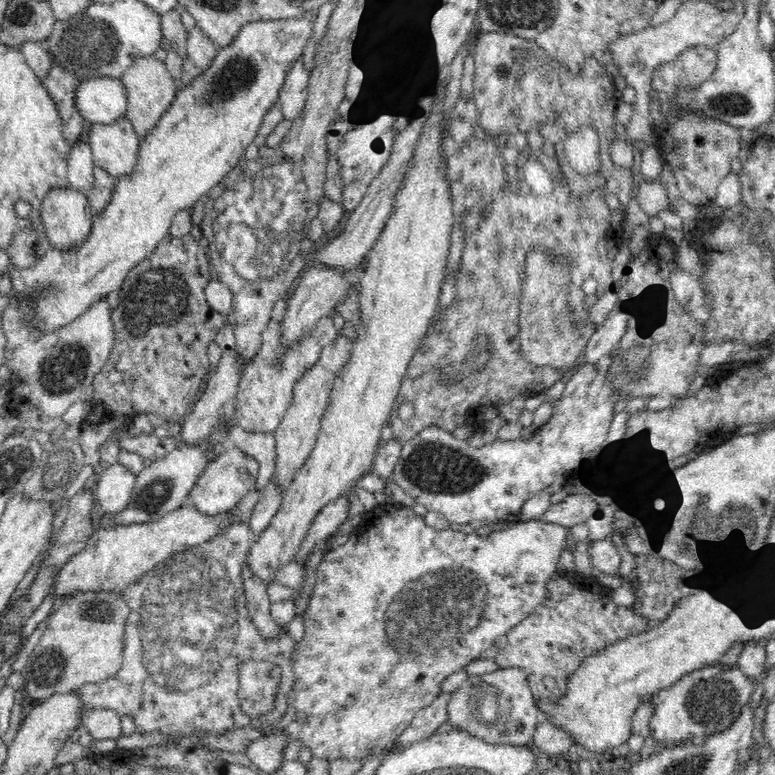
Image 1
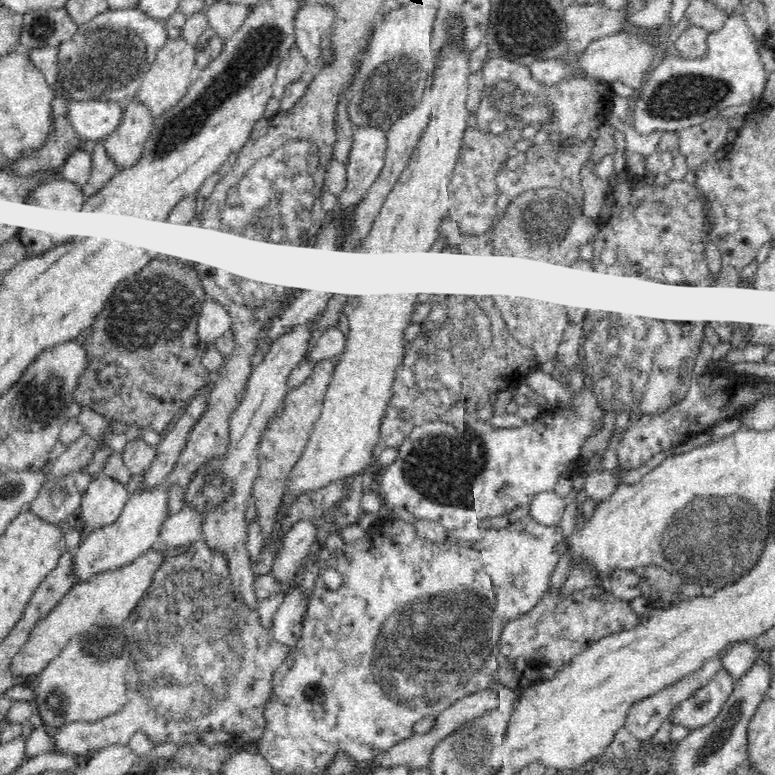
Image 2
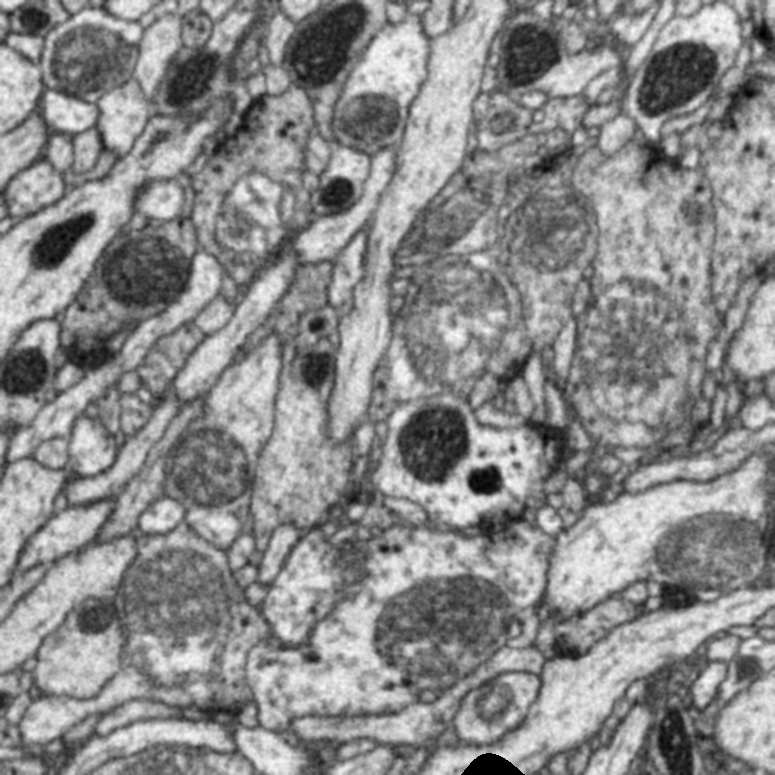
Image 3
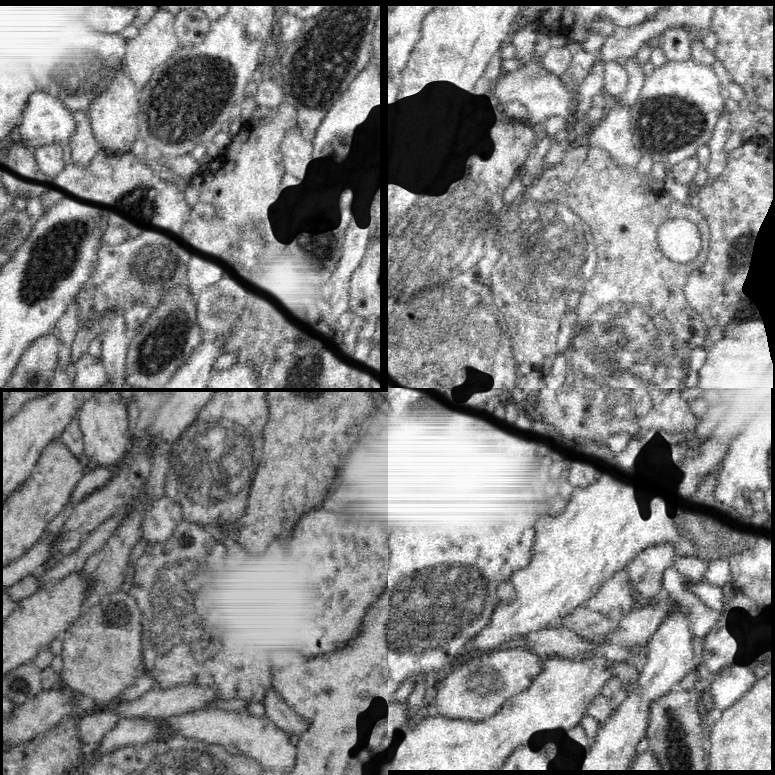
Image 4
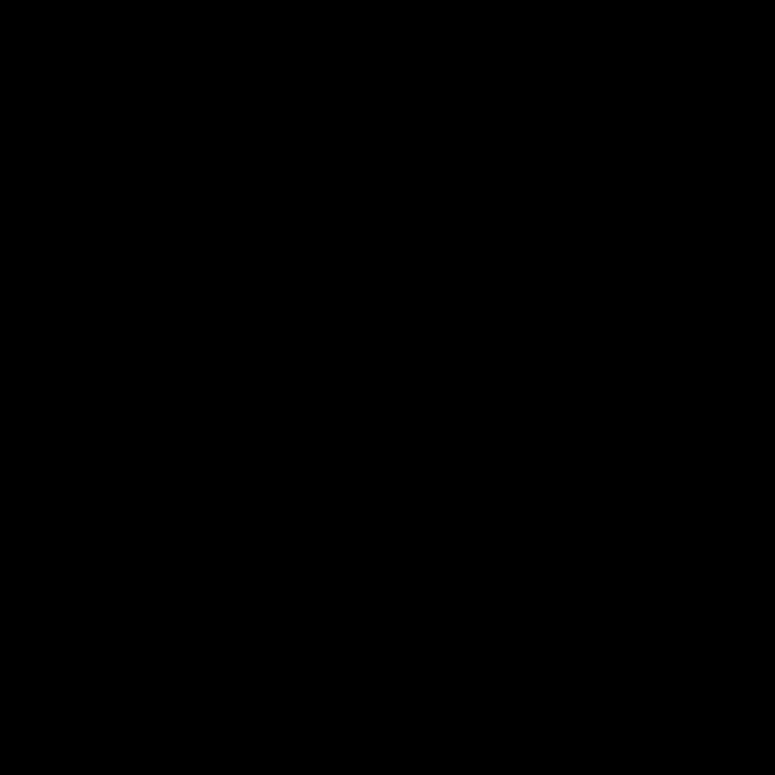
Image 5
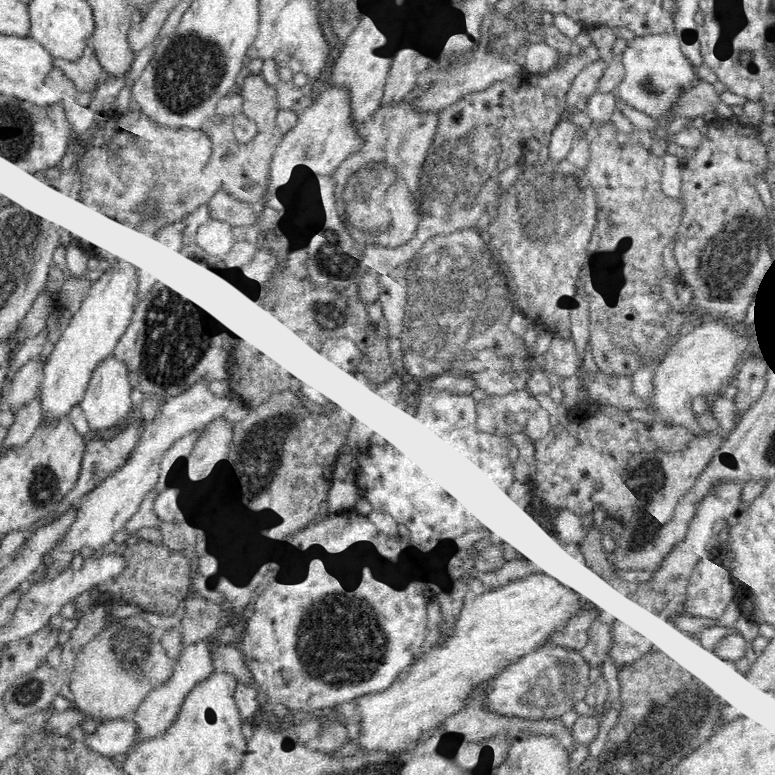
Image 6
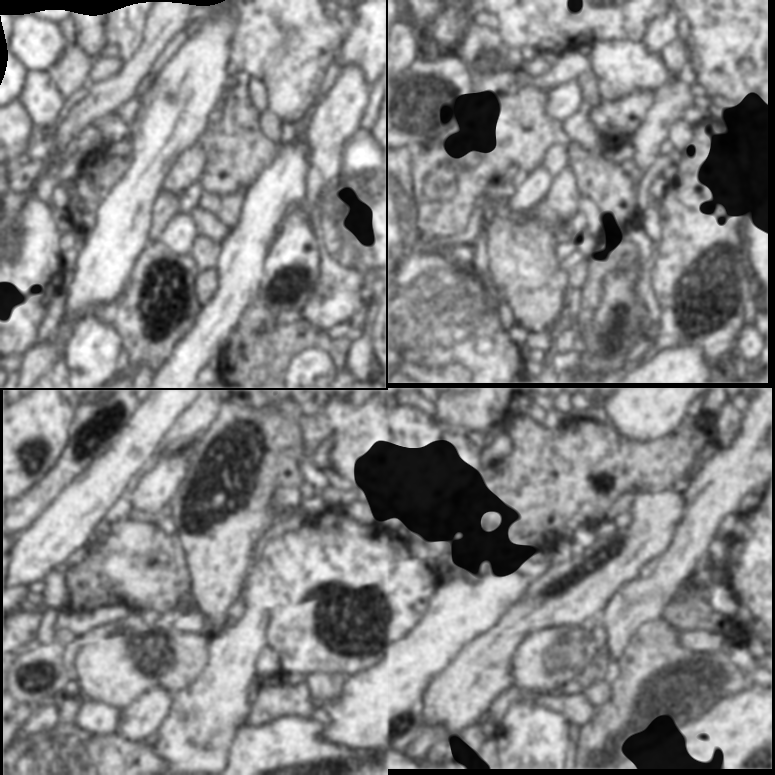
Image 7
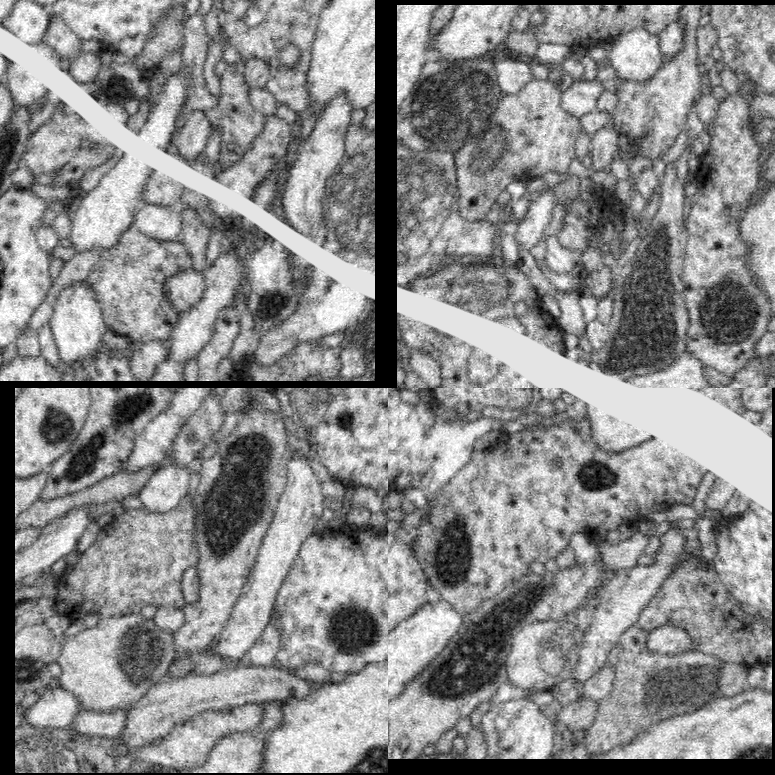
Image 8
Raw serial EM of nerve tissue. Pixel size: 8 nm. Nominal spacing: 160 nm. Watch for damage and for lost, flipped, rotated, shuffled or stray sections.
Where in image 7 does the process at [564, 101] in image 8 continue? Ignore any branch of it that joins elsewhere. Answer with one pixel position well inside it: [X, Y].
[562, 102]

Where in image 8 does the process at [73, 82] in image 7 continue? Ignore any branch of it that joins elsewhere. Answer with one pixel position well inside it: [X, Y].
[59, 35]

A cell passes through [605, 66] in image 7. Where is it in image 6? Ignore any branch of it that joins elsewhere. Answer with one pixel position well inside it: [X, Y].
[656, 69]

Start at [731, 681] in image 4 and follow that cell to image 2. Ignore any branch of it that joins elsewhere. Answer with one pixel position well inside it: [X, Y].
[706, 704]

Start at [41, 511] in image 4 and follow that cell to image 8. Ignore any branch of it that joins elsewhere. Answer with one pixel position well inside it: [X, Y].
[43, 421]

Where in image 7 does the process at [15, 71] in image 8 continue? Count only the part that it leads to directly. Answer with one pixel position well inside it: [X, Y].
[41, 98]

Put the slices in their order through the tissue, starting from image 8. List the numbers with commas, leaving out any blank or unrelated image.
8, 7, 6, 4, 3, 2, 1

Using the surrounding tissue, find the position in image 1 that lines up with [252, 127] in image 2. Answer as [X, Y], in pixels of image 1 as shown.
[235, 145]

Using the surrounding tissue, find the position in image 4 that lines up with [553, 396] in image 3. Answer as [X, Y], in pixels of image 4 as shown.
[546, 399]

